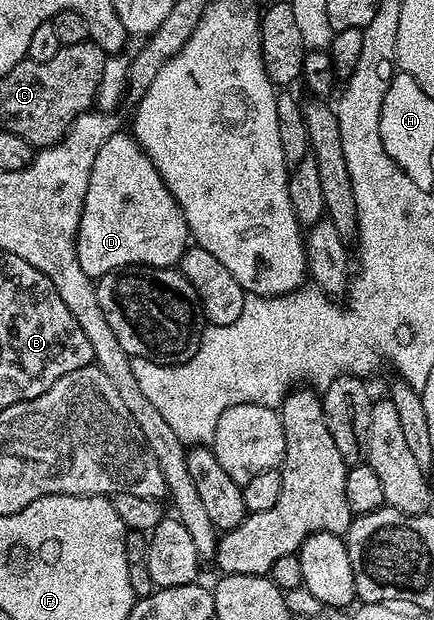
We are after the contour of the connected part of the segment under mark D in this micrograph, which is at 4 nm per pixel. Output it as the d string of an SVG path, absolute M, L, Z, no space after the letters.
M121 131L110 135L102 147L98 147L98 159L90 171L86 199L80 216L80 230L76 232L76 254L82 271L93 279L108 273L138 265L151 265L153 269L179 266L180 257L189 248L190 234L174 195L158 175L154 163L144 153L135 137Z

